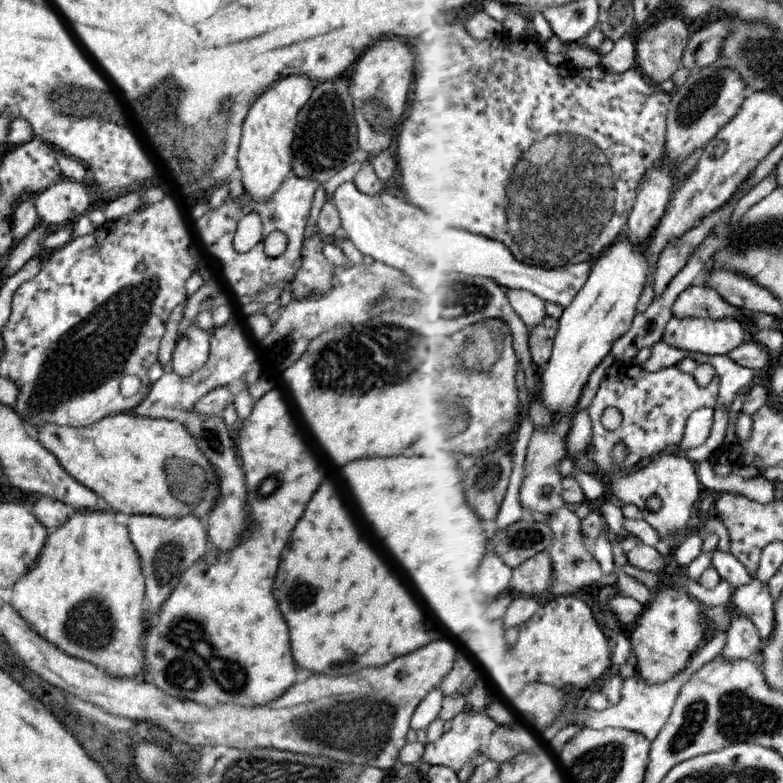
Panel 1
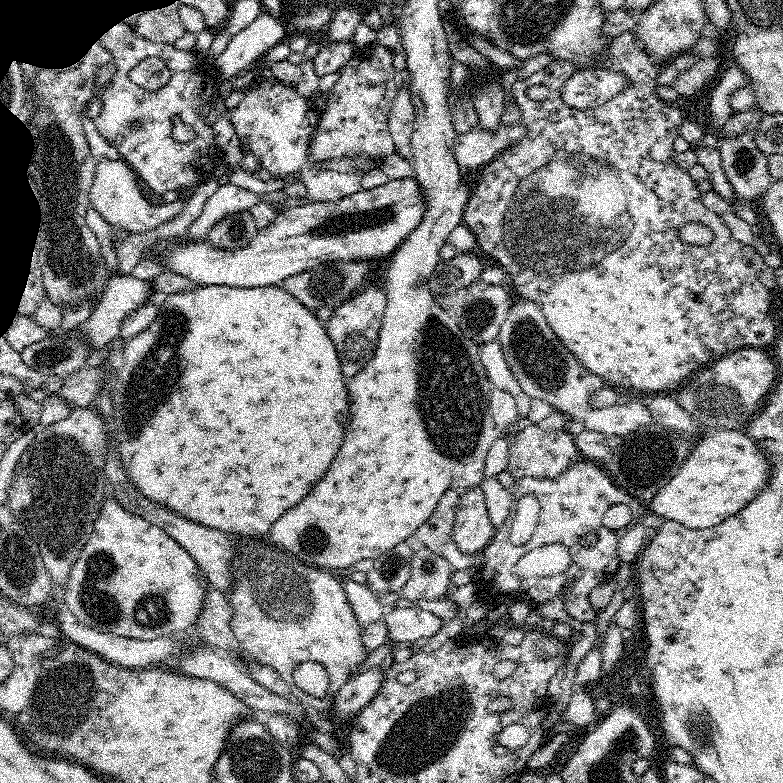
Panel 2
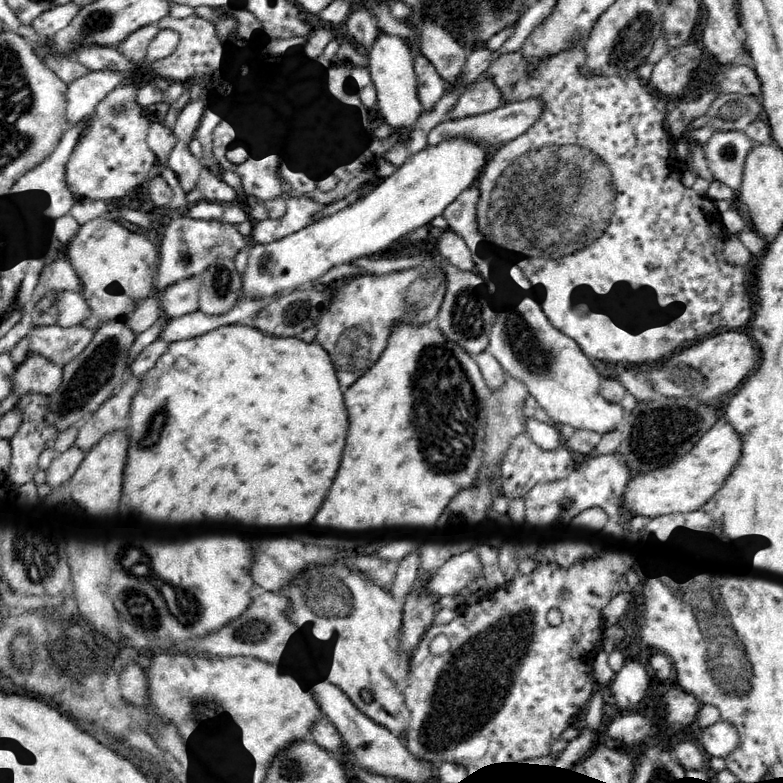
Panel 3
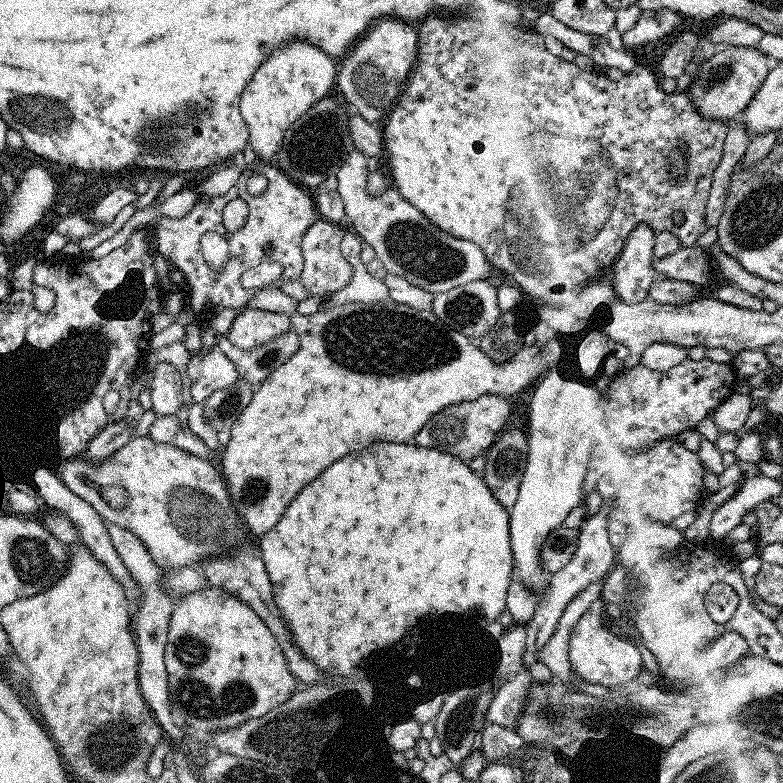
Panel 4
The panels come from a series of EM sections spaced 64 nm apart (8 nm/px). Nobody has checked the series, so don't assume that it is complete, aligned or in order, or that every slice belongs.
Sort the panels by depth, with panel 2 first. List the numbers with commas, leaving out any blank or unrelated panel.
2, 4, 3, 1

